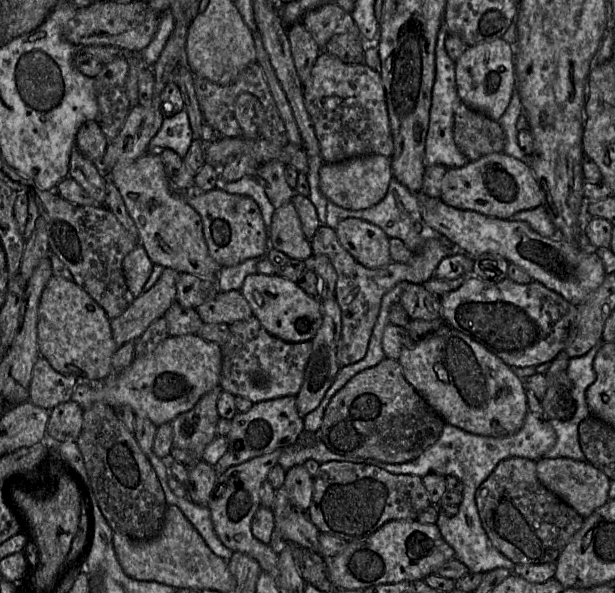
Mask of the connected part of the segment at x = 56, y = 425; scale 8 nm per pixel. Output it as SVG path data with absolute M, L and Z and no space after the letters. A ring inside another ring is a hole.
M73 401L54 407L50 410L47 436L57 442L76 442L82 429L83 411L82 407Z

